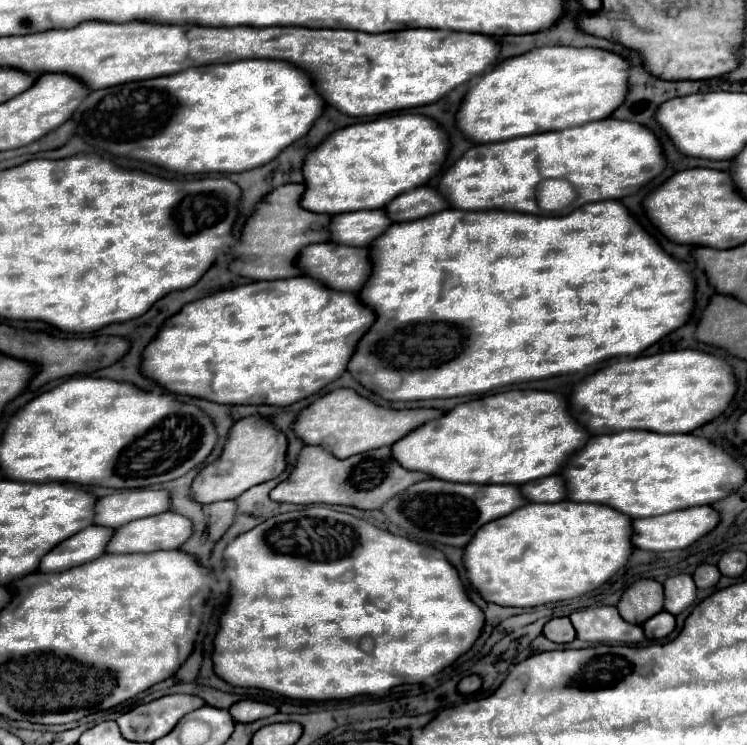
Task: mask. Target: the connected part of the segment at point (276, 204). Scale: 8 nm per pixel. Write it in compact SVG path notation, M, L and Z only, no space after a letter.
M285 184L269 192L261 202L257 202L253 214L247 218L241 242L237 248L239 258L231 264L231 272L251 278L251 280L281 280L297 276L295 258L301 248L315 242L329 240L329 220L327 214L313 214L299 206L303 194L303 184Z

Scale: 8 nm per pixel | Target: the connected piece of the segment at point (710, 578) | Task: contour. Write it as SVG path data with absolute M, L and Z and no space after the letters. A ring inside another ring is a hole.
M701 564L693 574L697 588L713 588L719 582L719 578L721 578L721 572L713 564Z

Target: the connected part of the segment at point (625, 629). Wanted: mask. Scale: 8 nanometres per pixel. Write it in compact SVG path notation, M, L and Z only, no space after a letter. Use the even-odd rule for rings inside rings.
M615 606L587 608L581 612L573 612L569 618L577 630L577 638L585 642L639 644L645 640L643 628L625 622Z

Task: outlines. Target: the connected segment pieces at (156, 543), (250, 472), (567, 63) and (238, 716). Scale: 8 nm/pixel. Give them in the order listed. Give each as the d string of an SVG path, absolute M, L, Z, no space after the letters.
M163 512L133 520L117 528L107 542L109 554L175 550L191 536L191 522L179 514Z
M249 416L239 422L235 422L229 428L229 438L223 446L221 456L199 470L191 484L191 496L199 504L211 504L219 500L233 500L241 496L245 490L249 490L255 484L267 482L275 476L279 476L285 470L285 448L287 448L287 438L277 432L269 422L265 422L259 416Z
M545 46L489 68L461 100L455 126L475 144L499 142L609 118L627 94L627 62L599 48Z
M241 700L241 702L237 702L229 708L229 714L231 714L233 722L243 722L243 724L267 718L275 712L277 712L275 706L263 704L263 702L257 702L257 700Z

